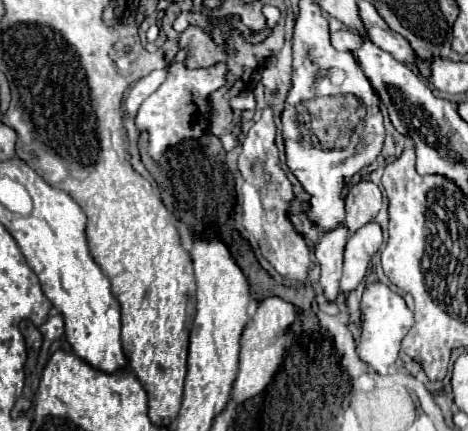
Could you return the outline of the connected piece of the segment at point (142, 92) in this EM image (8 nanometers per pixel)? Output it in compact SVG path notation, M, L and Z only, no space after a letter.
M167 65L165 69L151 71L147 77L139 79L139 81L131 87L131 91L129 91L127 99L125 99L125 111L127 111L129 115L135 115L137 109L139 109L139 105L141 105L153 91L157 91L157 87L167 79L167 73L169 73L169 65Z

